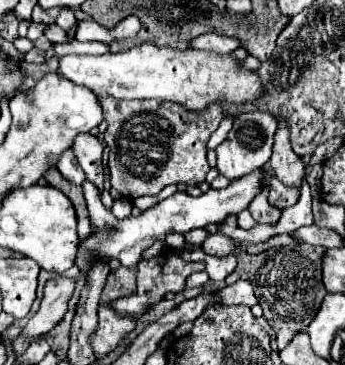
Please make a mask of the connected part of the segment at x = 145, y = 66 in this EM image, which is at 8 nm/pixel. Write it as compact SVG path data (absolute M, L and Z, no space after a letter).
M139 45L121 53L105 55L65 55L59 59L59 75L77 85L85 85L99 99L165 99L185 103L191 111L201 111L217 97L223 101L243 103L261 95L263 85L253 71L241 69L229 55L215 55L205 51L175 51L159 45Z

